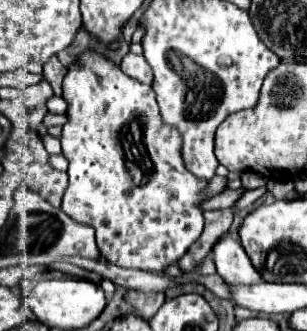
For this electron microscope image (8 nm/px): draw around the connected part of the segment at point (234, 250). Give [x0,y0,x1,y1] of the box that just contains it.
[213,236,261,284]

